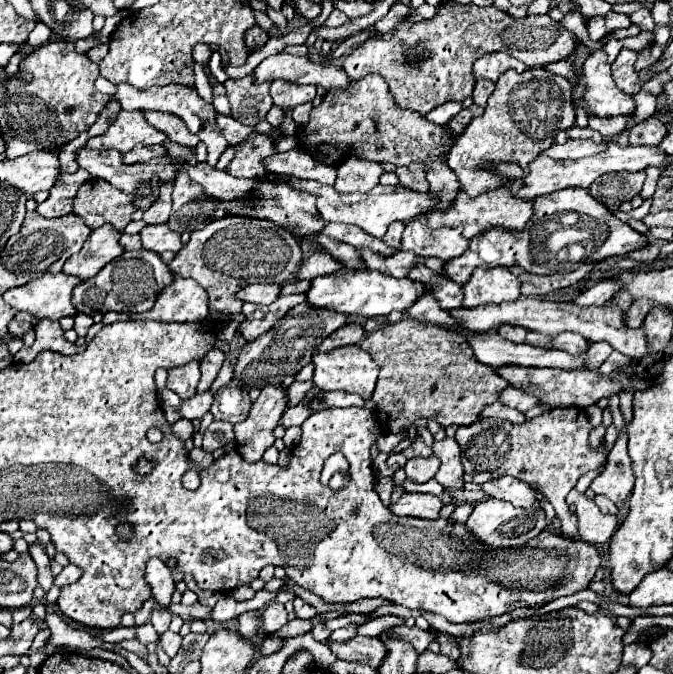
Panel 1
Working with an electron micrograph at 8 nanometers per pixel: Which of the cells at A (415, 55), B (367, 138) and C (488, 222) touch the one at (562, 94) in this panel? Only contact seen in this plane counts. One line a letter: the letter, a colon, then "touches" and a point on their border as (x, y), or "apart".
A: touches (534, 66)
B: touches (449, 165)
C: touches (481, 193)

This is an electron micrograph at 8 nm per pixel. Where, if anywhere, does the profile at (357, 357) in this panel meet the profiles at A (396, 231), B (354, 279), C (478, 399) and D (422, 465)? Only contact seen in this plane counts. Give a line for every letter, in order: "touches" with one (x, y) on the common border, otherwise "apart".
A: apart
B: apart
C: touches (375, 362)
D: apart

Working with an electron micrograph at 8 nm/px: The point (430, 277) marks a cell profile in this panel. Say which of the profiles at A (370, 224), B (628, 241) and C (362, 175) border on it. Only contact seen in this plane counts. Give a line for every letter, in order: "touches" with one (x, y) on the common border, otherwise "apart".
A: apart
B: touches (452, 280)
C: apart

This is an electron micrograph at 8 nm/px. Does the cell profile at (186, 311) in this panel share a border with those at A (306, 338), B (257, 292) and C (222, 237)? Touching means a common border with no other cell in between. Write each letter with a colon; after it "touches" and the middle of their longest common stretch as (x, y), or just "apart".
A: apart
B: apart
C: touches (199, 284)

